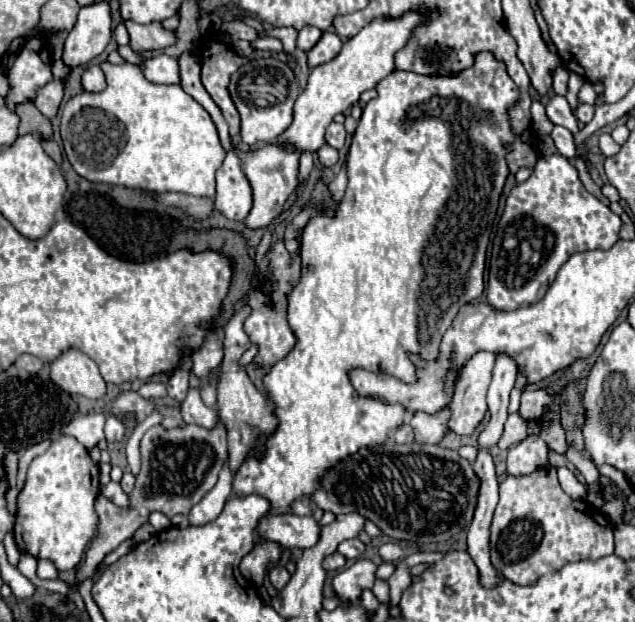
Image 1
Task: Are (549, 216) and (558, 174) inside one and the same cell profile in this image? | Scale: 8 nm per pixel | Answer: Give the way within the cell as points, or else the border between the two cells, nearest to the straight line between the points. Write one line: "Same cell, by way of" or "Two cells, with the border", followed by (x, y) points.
Same cell, by way of (554, 205)

